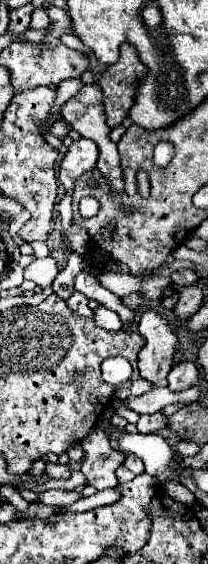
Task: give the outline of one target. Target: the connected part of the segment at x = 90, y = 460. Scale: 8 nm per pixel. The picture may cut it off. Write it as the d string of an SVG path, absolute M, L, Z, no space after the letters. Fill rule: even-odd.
M93 429L81 441L81 446L85 449L81 471L87 477L87 485L93 485L95 489L115 487L115 469L123 463L125 453L113 451L109 439L100 429Z

